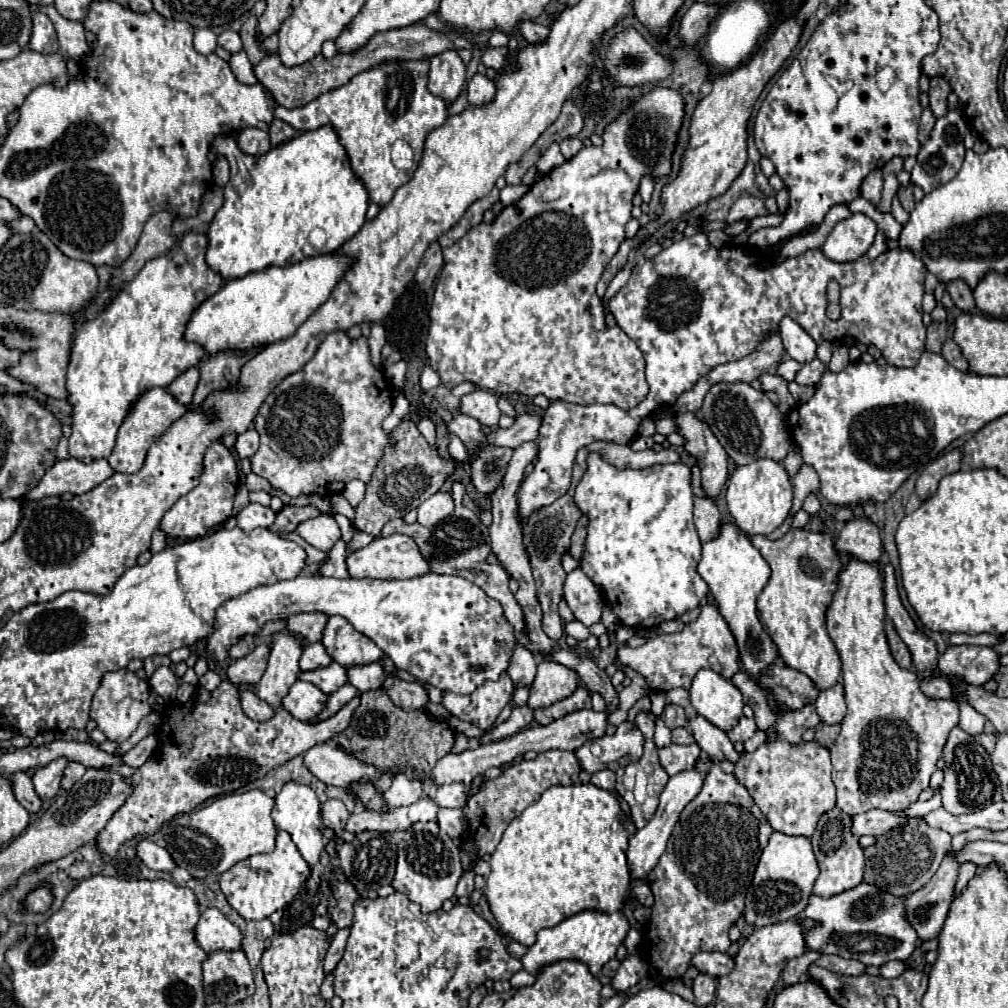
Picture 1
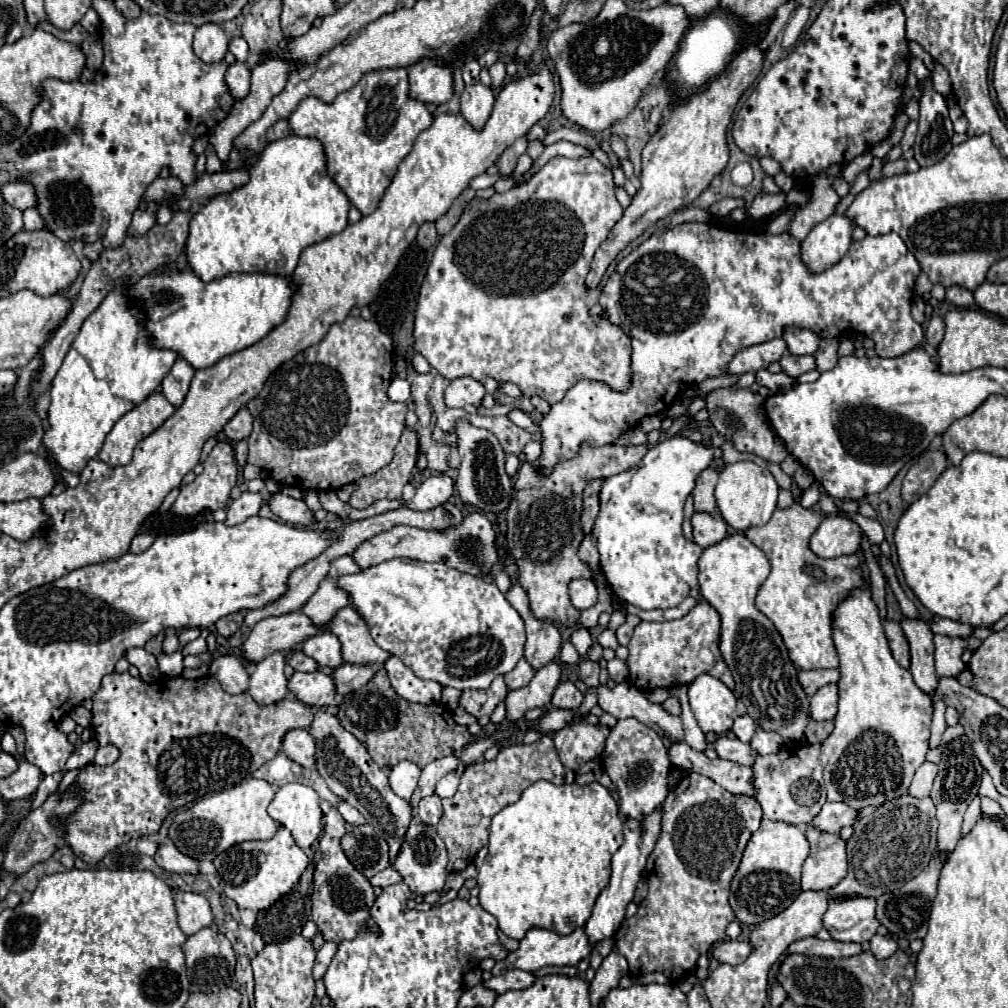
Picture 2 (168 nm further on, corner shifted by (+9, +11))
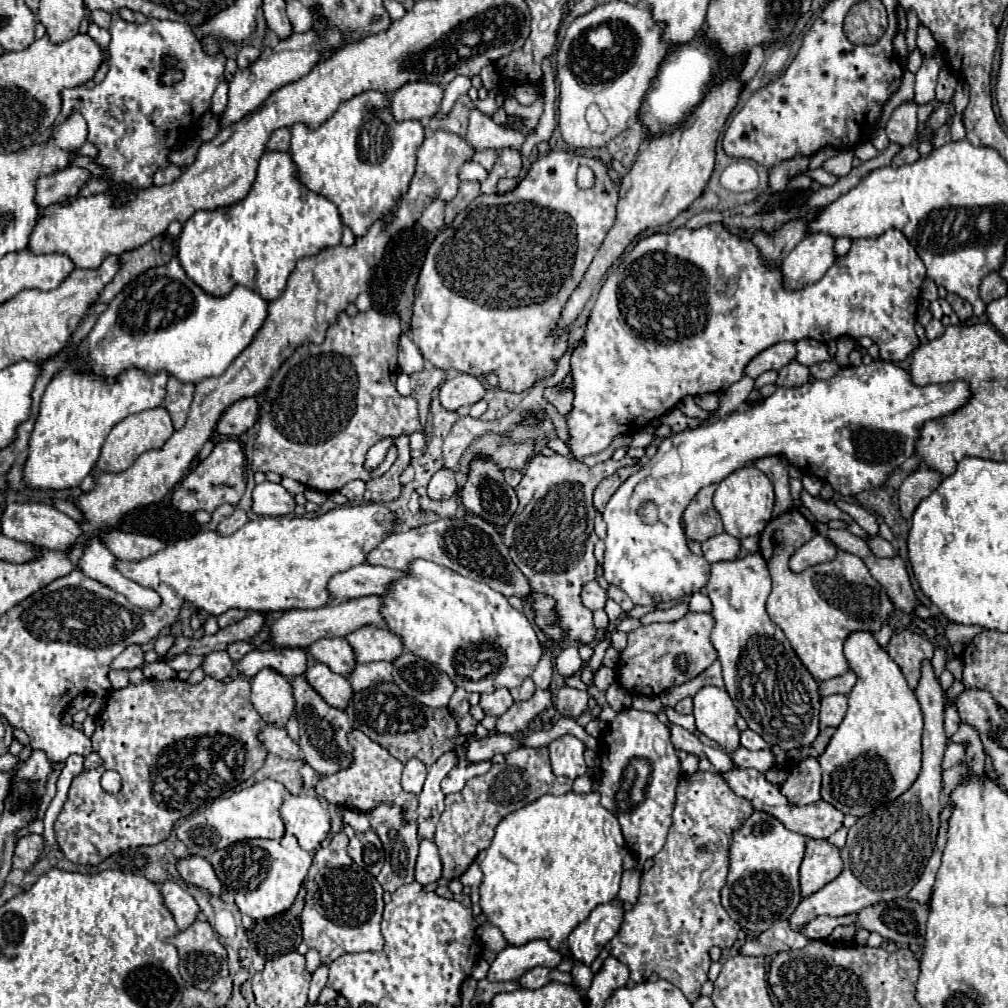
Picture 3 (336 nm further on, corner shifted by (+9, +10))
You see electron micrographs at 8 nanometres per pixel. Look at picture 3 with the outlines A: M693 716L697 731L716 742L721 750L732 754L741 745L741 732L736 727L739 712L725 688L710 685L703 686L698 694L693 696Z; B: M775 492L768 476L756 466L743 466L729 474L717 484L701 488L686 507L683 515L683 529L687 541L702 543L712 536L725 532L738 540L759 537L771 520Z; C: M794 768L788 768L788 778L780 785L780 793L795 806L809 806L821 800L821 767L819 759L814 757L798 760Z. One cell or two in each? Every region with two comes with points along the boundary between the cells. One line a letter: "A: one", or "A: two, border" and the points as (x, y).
A: one
B: two, border (717, 485), (713, 492), (712, 502), (720, 517), (724, 531)
C: one

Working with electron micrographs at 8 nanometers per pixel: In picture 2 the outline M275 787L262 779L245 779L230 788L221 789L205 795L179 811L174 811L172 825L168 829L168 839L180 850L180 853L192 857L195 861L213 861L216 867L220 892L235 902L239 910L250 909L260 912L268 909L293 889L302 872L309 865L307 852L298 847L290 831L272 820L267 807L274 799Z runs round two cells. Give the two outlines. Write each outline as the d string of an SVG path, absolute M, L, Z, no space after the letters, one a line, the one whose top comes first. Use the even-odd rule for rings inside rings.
M252 778L205 795L188 807L174 811L168 839L180 853L198 862L214 862L215 857L237 843L271 839L279 826L267 812L275 790L269 781Z
M278 826L271 839L237 843L215 857L213 864L224 897L235 902L239 910L260 912L298 884L302 872L309 865L309 857L307 852L298 847L290 831Z

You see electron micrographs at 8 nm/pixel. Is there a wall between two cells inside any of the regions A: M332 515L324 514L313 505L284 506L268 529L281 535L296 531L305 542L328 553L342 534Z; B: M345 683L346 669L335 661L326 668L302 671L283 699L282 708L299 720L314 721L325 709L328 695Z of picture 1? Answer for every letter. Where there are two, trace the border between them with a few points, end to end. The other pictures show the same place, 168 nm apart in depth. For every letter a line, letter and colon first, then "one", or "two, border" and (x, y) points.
A: two, border (321, 514), (302, 520), (296, 526), (296, 530)
B: two, border (298, 679), (314, 683), (327, 695)

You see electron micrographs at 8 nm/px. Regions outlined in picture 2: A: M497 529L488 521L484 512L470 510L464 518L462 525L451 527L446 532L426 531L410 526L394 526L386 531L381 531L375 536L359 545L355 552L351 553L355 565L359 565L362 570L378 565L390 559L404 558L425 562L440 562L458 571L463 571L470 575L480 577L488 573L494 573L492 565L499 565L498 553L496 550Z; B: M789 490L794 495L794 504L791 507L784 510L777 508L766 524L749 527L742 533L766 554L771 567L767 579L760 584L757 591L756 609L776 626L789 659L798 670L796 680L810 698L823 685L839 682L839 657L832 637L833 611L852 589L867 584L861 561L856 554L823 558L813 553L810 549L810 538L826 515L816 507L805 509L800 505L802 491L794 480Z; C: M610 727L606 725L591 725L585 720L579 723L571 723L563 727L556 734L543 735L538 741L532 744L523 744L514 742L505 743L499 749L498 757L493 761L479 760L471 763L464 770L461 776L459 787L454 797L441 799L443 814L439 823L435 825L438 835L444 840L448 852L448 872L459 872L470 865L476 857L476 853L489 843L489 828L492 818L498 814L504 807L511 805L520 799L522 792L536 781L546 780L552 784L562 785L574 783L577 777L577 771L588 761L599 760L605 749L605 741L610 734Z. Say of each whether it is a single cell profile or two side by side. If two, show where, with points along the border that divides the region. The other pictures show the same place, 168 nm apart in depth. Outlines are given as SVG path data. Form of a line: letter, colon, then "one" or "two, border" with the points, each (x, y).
A: one
B: two, border (838, 668), (818, 668), (798, 670)
C: two, border (553, 736), (555, 751), (559, 758), (575, 772)

